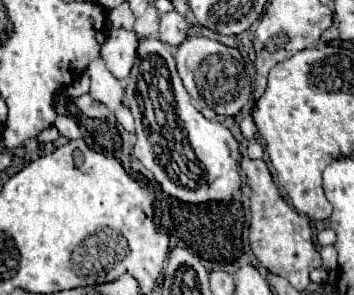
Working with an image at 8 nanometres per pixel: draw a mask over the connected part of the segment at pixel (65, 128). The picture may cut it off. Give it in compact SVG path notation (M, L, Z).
M58 116L54 122L54 126L58 129L61 135L69 137L68 139L83 138L80 127L74 117L71 116Z

